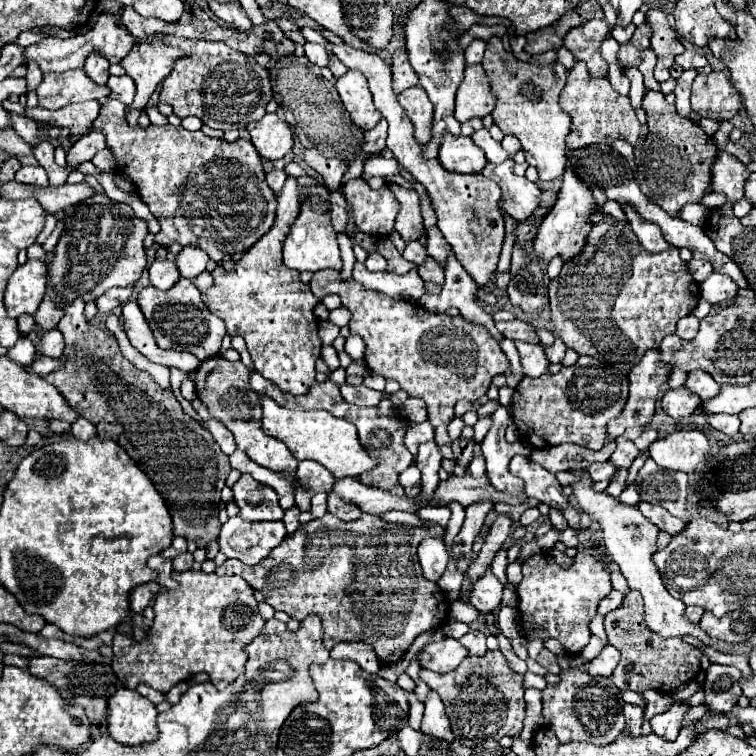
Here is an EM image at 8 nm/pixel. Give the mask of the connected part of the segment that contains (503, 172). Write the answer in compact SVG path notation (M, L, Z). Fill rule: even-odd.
M508 158L502 164L486 164L482 174L494 180L502 188L502 194L506 196L502 208L516 222L526 222L540 206L542 190L534 182L526 180L524 176L516 176L512 168L514 168L514 160Z

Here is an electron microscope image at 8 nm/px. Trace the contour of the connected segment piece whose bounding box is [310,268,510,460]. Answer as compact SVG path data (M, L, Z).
M332 268L314 272L310 288L316 298L324 298L326 294L340 296L342 306L352 312L348 324L350 332L362 336L366 342L366 366L386 380L396 380L412 398L422 398L428 404L428 420L434 426L434 440L440 446L442 456L454 460L450 448L452 440L448 436L454 404L458 400L476 402L488 392L492 378L510 368L506 354L490 332L462 316L452 318L448 314L434 314L414 302L392 300L380 292L366 290L354 278L342 280L340 272Z

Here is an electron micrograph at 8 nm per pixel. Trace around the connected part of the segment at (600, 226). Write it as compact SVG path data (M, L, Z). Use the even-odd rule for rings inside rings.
M606 216L592 226L592 232L588 232L584 252L580 252L576 260L564 262L560 274L548 286L548 296L552 324L568 348L582 356L590 354L604 360L604 364L612 364L614 368L620 368L620 372L628 372L648 350L658 348L664 336L676 332L676 322L696 308L700 288L696 280L692 280L692 274L688 272L688 266L680 258L676 246L660 254L644 252L628 222L618 222Z

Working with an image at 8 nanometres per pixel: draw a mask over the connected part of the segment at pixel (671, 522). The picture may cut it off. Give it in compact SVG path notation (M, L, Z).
M640 502L638 506L640 506L640 512L642 512L642 514L652 522L652 524L656 524L658 530L668 532L670 536L678 536L678 534L682 534L682 532L686 530L686 522L684 522L684 520L674 518L668 510L660 508L658 504Z

